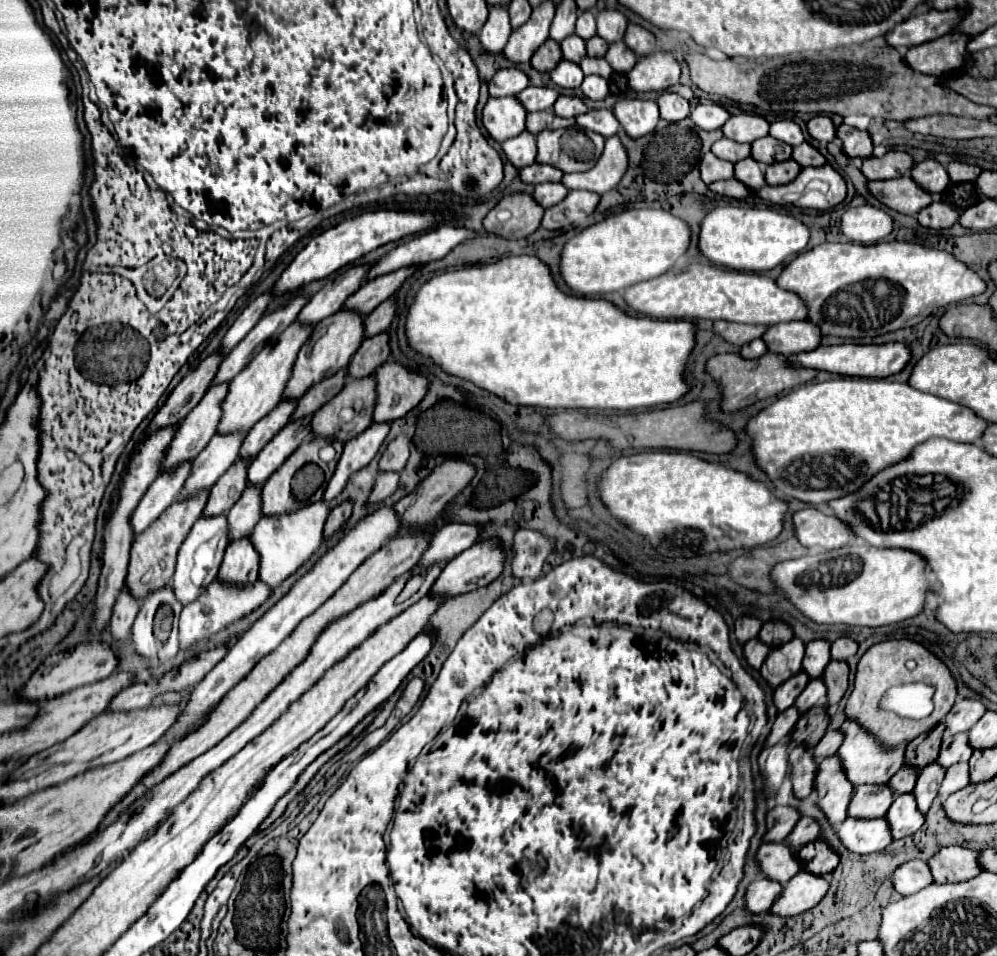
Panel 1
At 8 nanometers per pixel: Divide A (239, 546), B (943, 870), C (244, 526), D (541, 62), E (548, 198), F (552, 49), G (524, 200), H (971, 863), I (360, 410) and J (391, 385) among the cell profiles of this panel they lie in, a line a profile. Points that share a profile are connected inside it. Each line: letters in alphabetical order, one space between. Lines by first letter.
A
B H
C
D F
E
G
I
J

